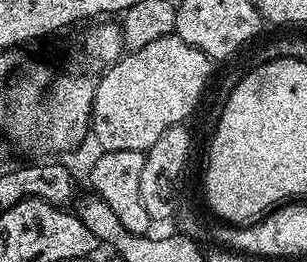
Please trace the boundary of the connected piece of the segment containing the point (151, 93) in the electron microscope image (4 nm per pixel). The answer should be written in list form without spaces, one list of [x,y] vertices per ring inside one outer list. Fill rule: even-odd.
[[[175,35],[156,38],[154,42],[149,42],[148,46],[143,46],[134,51],[127,51],[125,54],[118,57],[113,64],[105,69],[106,72],[102,77],[97,77],[94,86],[94,101],[92,102],[92,114],[90,115],[90,132],[92,140],[99,145],[101,151],[111,152],[112,150],[136,150],[137,152],[147,152],[156,142],[156,138],[160,138],[160,134],[164,134],[164,130],[168,130],[172,126],[189,121],[189,116],[193,114],[194,107],[202,100],[202,95],[206,92],[206,83],[210,80],[210,67],[212,61],[209,56],[206,56],[200,50],[196,50],[196,46],[188,46],[188,42],[184,42],[184,38]]]

